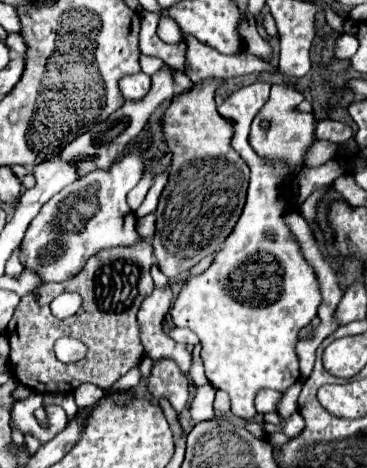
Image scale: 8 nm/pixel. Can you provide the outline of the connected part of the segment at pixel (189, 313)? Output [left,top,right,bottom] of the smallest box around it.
[170,82,320,418]

